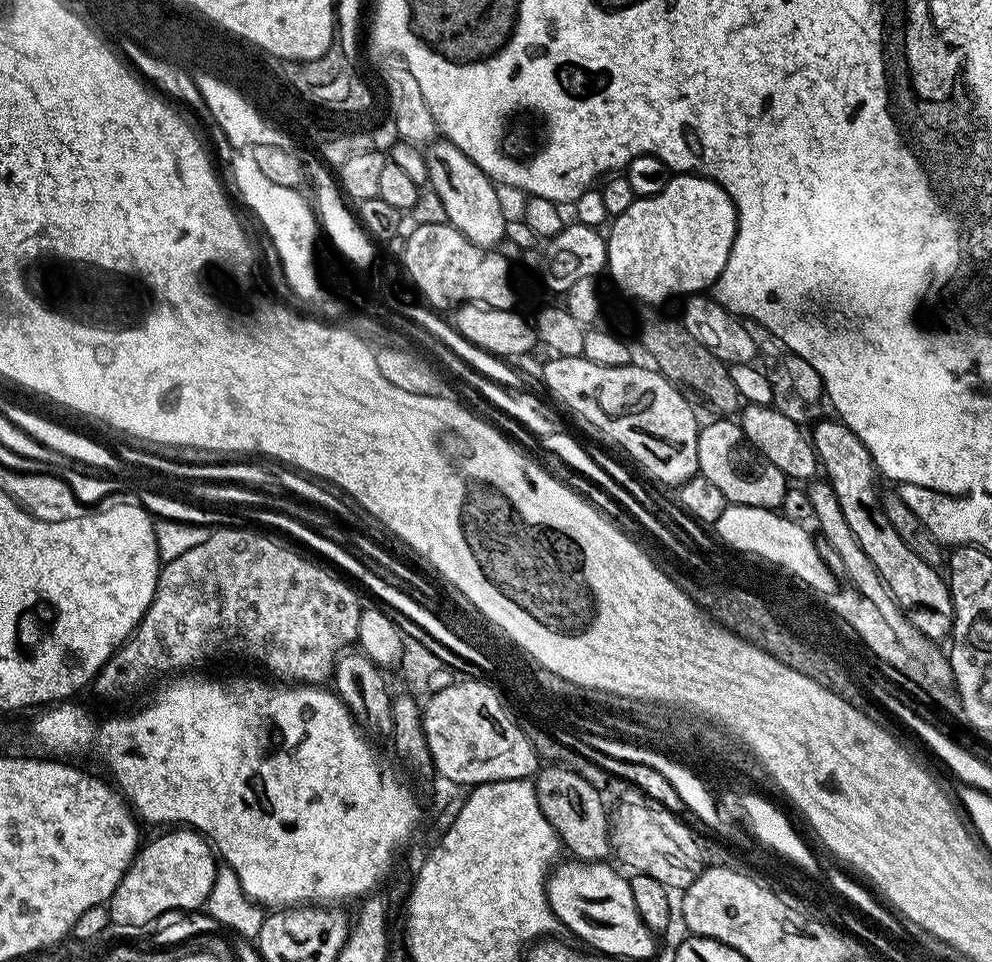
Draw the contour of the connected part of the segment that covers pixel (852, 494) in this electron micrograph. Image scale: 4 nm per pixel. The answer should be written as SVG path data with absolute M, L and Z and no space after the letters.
M839 419L815 421L816 429L810 432L812 446L816 450L823 475L832 485L834 494L842 506L842 514L858 538L858 546L866 550L870 562L878 570L884 584L894 594L896 601L908 614L908 621L915 626L921 636L932 642L940 642L952 630L952 594L948 591L948 581L940 576L900 537L892 520L880 509L880 492L876 489L878 473L872 463L866 446Z

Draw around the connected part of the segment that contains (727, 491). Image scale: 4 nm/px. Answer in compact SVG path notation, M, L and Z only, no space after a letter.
M712 418L705 428L703 425L699 429L698 466L699 475L710 478L729 504L776 510L781 507L783 496L790 487L788 477L749 444L739 423L732 418Z

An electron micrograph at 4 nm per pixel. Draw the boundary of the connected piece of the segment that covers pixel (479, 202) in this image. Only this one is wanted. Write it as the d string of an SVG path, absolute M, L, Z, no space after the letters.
M440 138L429 143L426 148L428 164L428 184L431 191L442 198L442 207L446 209L446 218L470 242L483 248L495 249L504 239L505 220L501 207L498 206L498 195L495 194L496 184L458 146Z

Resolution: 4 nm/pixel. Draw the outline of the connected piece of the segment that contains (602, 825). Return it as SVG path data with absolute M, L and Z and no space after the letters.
M563 766L541 767L534 783L542 814L546 814L561 845L567 851L569 848L575 859L604 862L613 855L610 812L607 807L604 809L604 800L599 792L601 789L597 785L586 782L582 774Z

